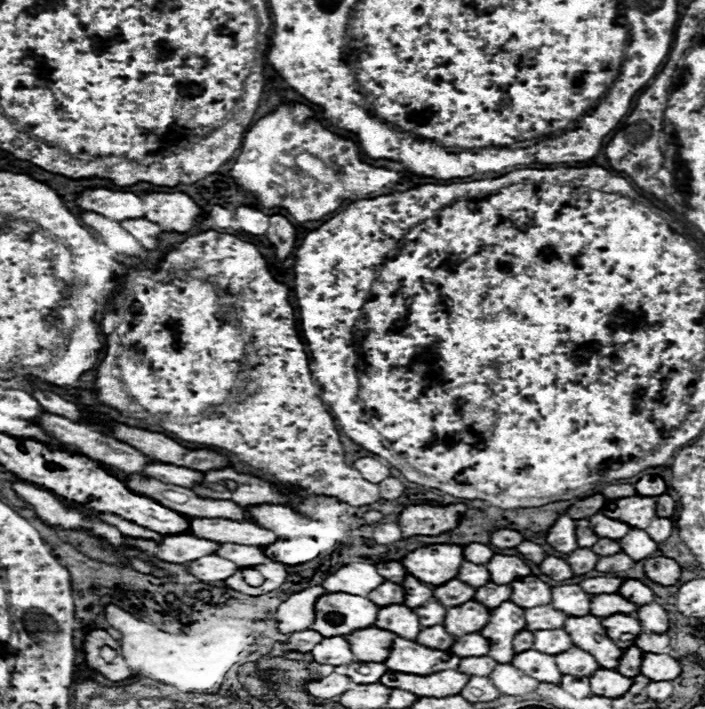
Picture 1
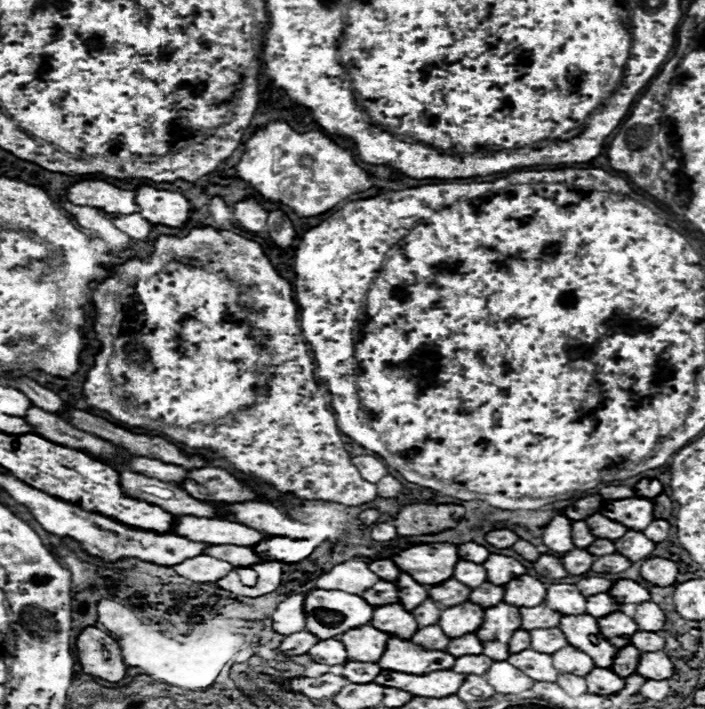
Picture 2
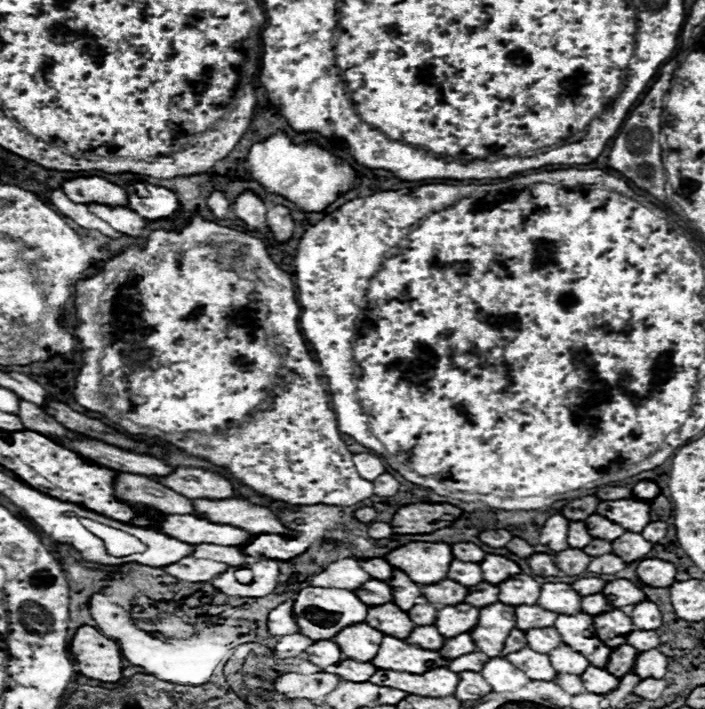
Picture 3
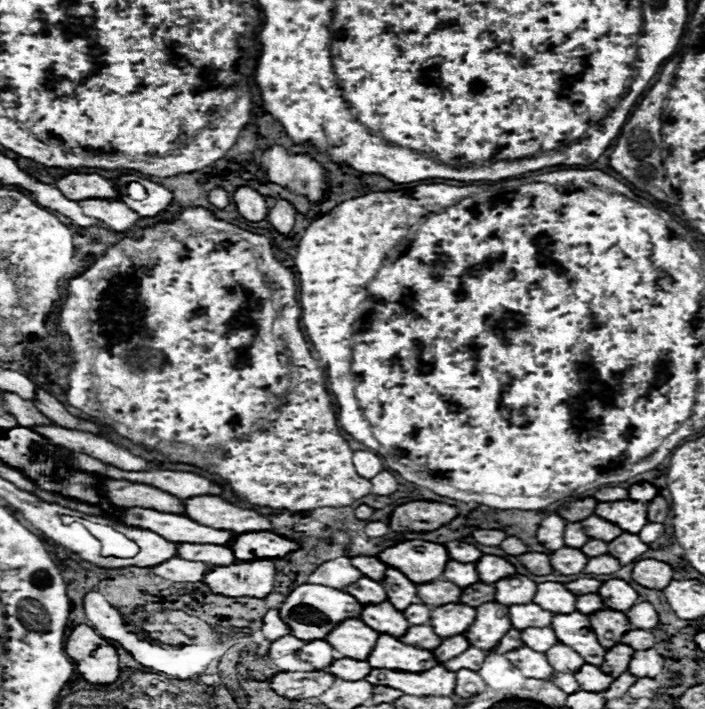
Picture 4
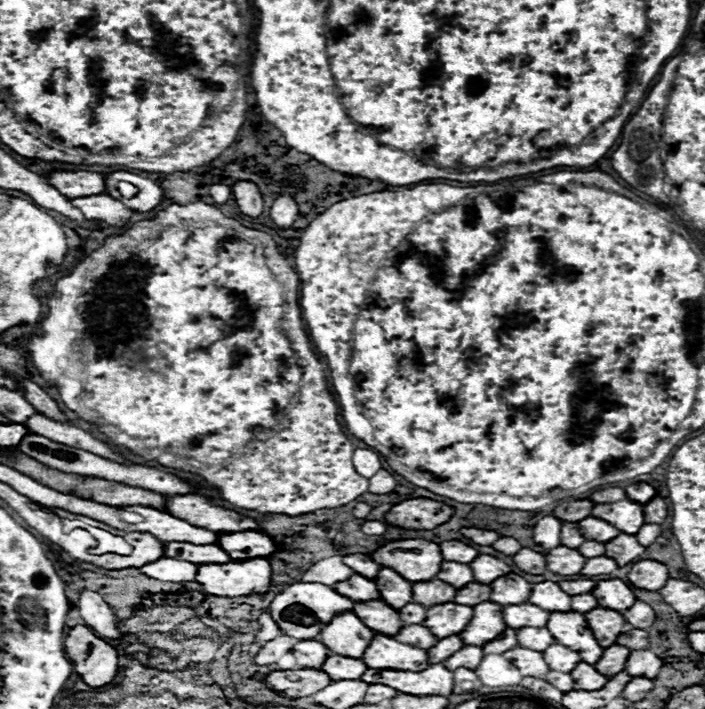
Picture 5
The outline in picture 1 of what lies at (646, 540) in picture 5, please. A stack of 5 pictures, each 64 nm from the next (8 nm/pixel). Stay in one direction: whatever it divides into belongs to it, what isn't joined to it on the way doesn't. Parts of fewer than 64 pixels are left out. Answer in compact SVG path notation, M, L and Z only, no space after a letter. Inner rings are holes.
M656 518L656 520L652 520L652 524L646 528L648 536L652 536L654 540L660 540L660 542L664 542L666 538L670 538L672 530L674 530L672 518Z

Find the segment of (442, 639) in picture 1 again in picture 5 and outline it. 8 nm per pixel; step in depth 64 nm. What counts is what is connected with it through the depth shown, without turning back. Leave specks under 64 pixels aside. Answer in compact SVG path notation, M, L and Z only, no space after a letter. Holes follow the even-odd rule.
M412 624L412 626L404 626L396 634L396 640L404 640L404 644L428 650L436 644L438 638L432 636L432 632L428 632L428 628L420 626L420 624Z

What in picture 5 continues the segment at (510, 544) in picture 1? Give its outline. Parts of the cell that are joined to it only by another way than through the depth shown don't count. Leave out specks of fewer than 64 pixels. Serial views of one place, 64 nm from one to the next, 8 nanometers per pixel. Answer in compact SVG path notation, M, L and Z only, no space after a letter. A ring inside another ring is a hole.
M466 528L466 530L462 530L462 534L480 546L492 546L492 542L496 542L500 538L498 532L482 532L476 528Z

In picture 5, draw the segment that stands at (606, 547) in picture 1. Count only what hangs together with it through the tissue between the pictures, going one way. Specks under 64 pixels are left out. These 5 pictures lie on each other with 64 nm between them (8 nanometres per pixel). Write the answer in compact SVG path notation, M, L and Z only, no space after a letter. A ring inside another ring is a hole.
M586 540L586 542L578 548L578 552L580 552L584 558L594 558L594 556L602 556L602 554L606 552L606 548L604 548L604 544L602 544L602 542Z

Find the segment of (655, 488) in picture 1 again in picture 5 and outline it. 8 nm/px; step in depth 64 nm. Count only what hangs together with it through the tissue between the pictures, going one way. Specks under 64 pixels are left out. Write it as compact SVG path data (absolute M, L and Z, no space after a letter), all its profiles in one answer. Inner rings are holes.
M640 482L640 484L632 484L632 486L628 486L628 488L626 488L626 496L628 496L630 500L634 500L634 502L646 504L648 500L652 500L652 498L656 496L656 490L654 490L650 484Z

